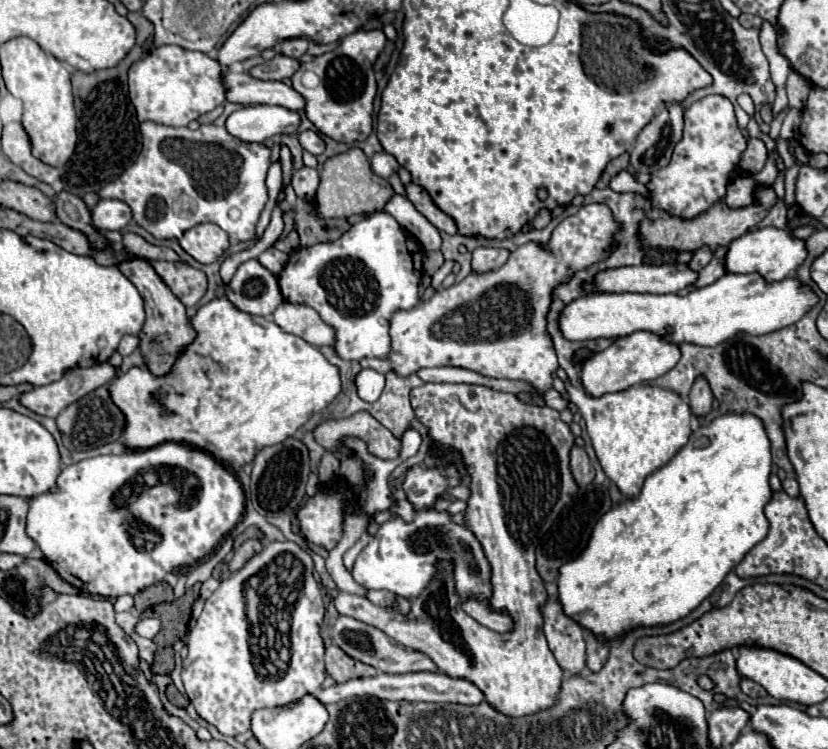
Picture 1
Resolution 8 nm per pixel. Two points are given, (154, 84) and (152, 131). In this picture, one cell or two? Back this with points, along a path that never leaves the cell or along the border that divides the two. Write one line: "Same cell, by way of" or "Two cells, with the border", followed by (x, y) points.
Two cells, with the border (140, 123), (151, 120), (152, 122), (159, 122), (160, 124), (165, 124), (166, 126), (188, 127)

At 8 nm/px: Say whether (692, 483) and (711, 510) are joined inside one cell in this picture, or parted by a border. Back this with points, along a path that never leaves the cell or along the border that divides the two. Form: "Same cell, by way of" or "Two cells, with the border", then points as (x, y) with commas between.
Same cell, by way of (703, 508)

